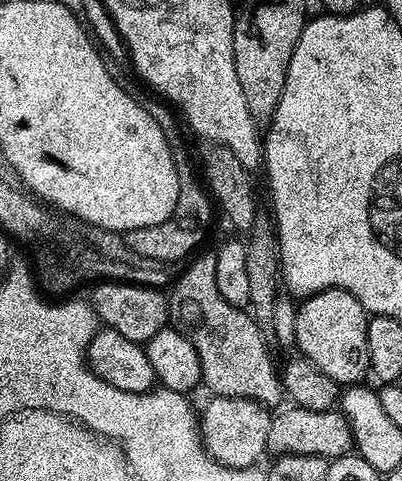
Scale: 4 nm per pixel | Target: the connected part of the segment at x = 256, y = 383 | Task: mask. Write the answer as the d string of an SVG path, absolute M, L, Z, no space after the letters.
M197 254L188 261L189 269L182 271L171 285L169 297L169 315L177 331L185 335L195 346L195 354L199 354L199 366L204 387L209 387L217 398L232 398L235 400L251 400L262 406L280 405L283 400L283 389L278 365L273 365L269 357L269 348L265 345L265 336L261 328L248 315L246 309L231 306L219 294L219 285L215 283L215 255Z

